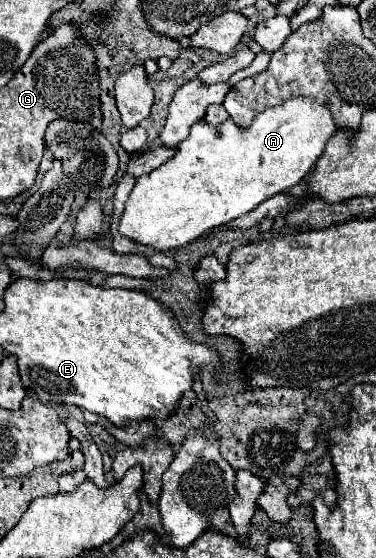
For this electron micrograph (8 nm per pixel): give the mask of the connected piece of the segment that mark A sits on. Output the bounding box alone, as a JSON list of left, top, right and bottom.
[119,97,335,253]

